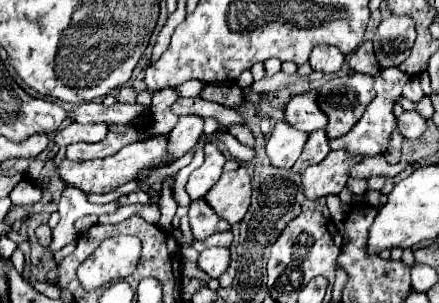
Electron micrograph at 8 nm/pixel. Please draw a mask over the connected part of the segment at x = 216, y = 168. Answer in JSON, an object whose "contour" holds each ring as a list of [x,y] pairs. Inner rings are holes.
{"contour":[[[209,142],[205,146],[203,166],[199,166],[195,172],[191,172],[187,186],[185,186],[191,200],[199,200],[209,192],[209,188],[219,180],[219,176],[223,172],[223,164],[225,164],[225,156],[217,150],[217,146],[213,142]]]}

